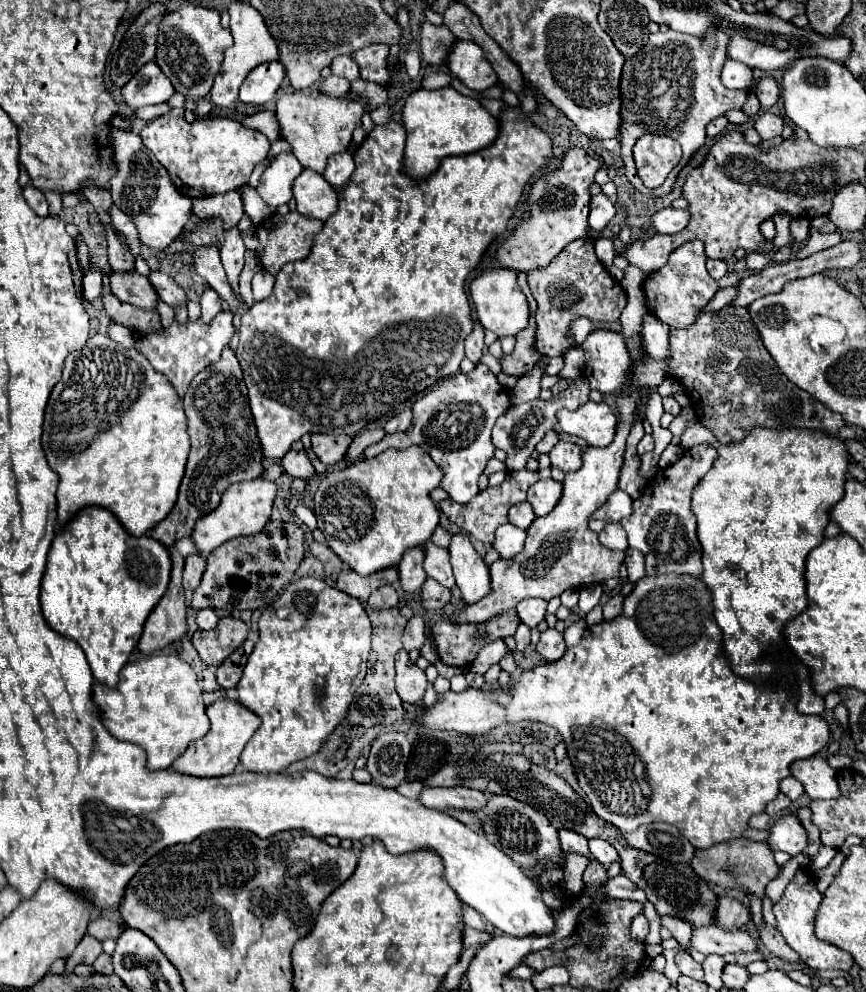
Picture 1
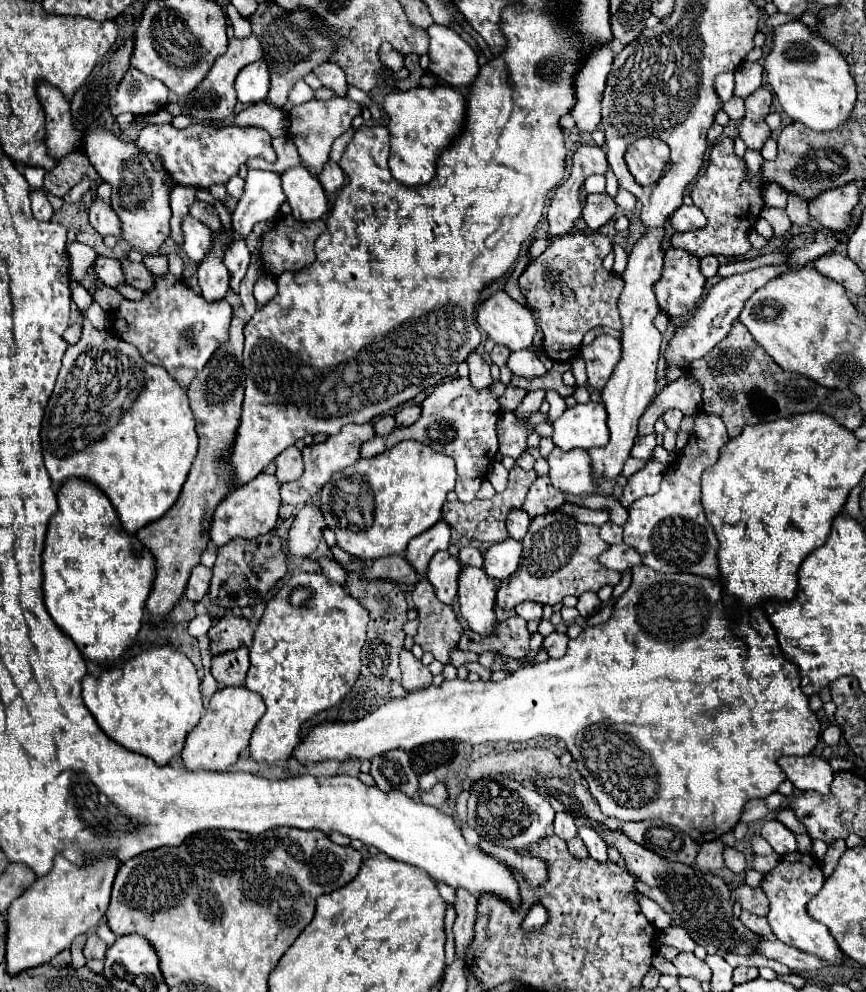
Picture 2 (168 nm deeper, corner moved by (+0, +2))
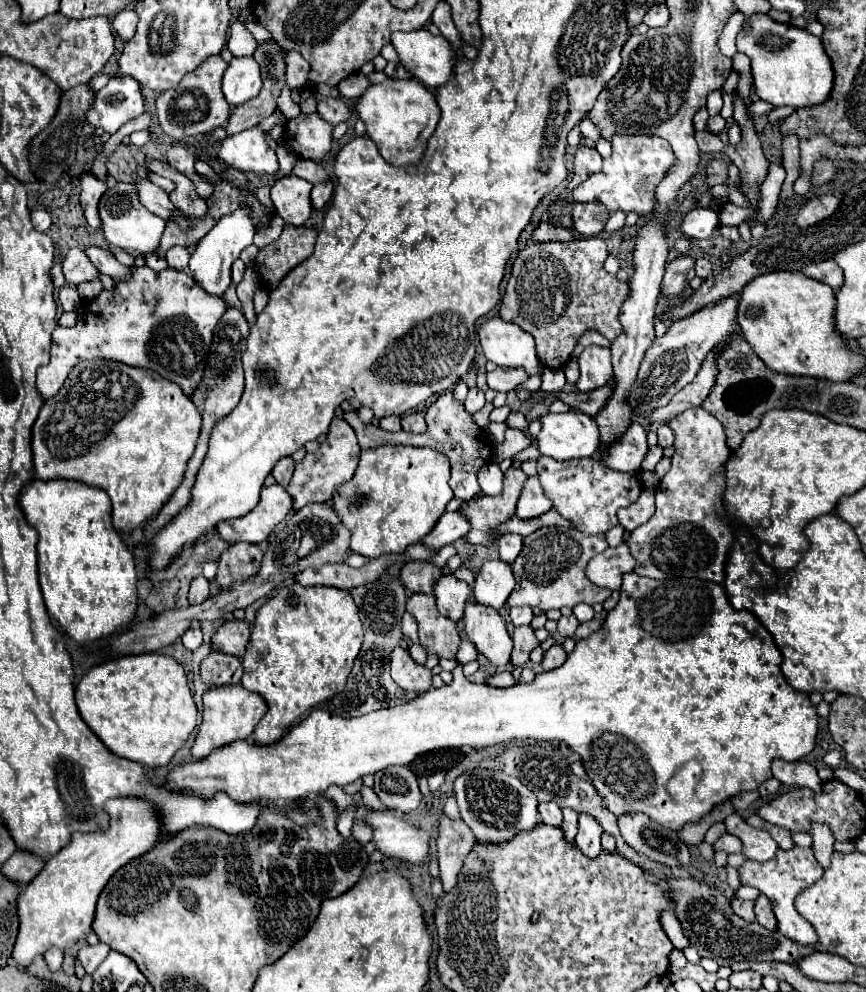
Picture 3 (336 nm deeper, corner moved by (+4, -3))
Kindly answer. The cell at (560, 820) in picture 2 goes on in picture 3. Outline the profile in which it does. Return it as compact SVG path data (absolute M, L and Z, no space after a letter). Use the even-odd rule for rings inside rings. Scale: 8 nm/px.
M542 802L540 804L540 820L544 824L560 828L562 826L562 810L560 810L560 806L556 802Z

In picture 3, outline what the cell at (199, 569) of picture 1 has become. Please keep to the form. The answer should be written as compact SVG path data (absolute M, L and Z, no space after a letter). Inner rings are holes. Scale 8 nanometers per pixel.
M196 576L190 584L190 592L188 592L188 600L190 604L200 604L210 596L210 582L204 576Z

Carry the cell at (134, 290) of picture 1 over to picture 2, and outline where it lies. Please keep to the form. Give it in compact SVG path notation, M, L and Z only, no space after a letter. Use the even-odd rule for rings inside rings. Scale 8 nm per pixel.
M96 257L96 261L94 261L94 271L96 271L96 277L98 277L104 285L108 285L108 287L118 287L118 285L126 283L118 259Z

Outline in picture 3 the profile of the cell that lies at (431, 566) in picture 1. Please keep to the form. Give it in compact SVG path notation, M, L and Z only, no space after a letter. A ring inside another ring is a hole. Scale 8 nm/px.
M454 574L440 576L434 582L434 598L436 598L436 608L442 616L452 618L458 622L464 614L464 602L470 598L472 590L466 582L458 580Z

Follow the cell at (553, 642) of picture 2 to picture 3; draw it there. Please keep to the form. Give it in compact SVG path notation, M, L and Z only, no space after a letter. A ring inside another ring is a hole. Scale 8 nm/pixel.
M554 644L552 648L548 648L546 652L544 652L544 660L542 660L542 668L544 670L554 670L554 668L558 668L564 660L566 660L566 652L564 652L564 648L560 646L560 644Z

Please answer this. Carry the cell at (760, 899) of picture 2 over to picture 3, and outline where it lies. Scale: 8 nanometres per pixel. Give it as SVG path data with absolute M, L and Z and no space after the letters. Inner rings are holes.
M760 894L756 898L756 906L754 906L754 912L756 912L756 922L762 924L766 930L776 930L776 918L772 914L772 906L770 906L770 900Z

